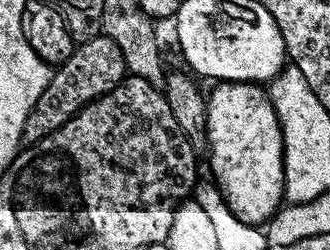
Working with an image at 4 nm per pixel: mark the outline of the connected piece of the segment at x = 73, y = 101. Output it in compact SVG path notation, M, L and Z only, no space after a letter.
M100 35L78 44L69 59L52 72L45 91L41 91L37 103L33 103L29 119L25 119L23 141L34 143L48 137L69 123L72 115L79 113L89 102L113 91L113 87L120 85L128 73L125 56L113 39Z

